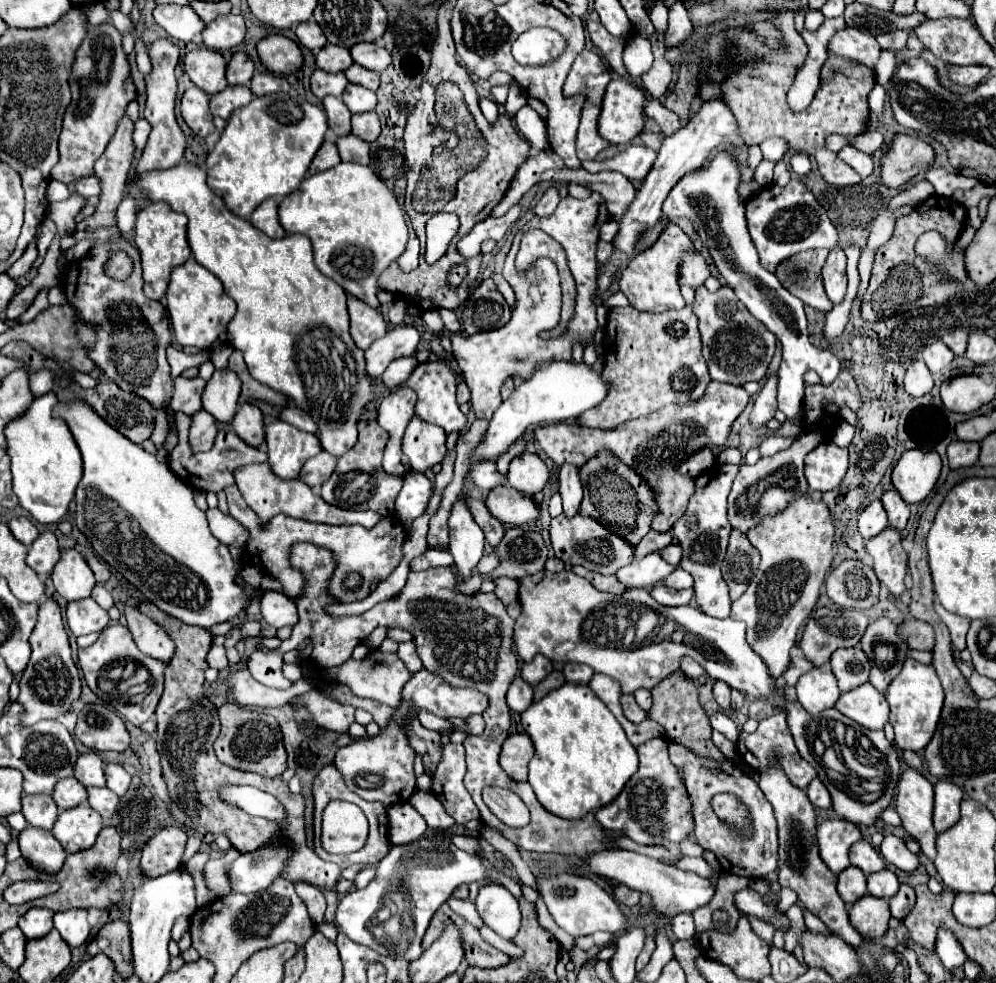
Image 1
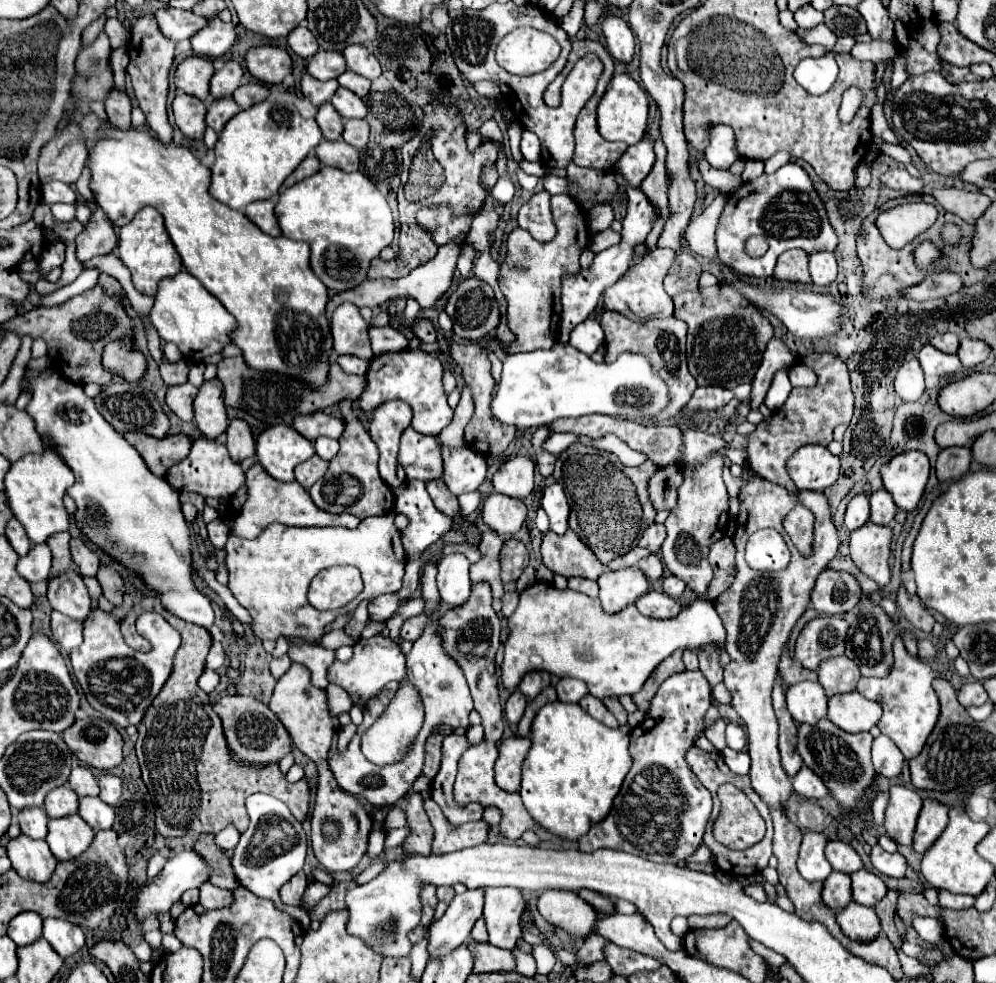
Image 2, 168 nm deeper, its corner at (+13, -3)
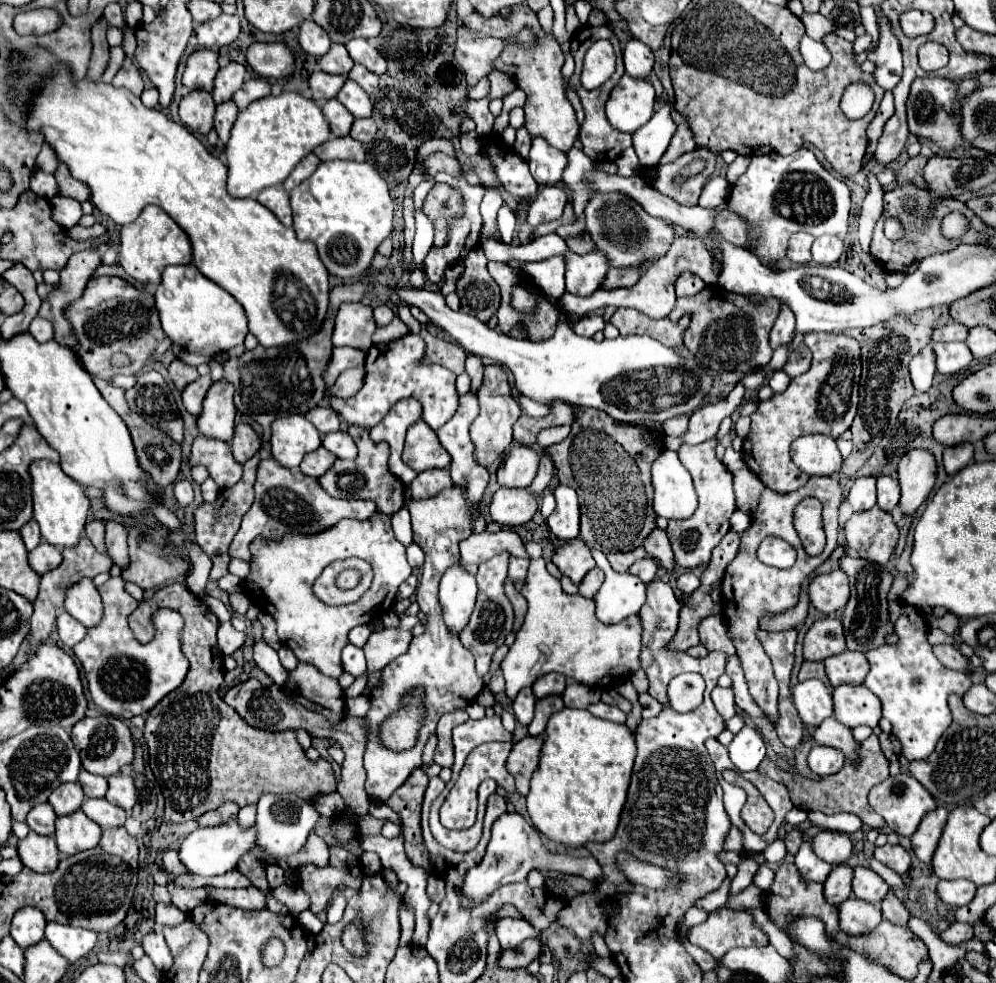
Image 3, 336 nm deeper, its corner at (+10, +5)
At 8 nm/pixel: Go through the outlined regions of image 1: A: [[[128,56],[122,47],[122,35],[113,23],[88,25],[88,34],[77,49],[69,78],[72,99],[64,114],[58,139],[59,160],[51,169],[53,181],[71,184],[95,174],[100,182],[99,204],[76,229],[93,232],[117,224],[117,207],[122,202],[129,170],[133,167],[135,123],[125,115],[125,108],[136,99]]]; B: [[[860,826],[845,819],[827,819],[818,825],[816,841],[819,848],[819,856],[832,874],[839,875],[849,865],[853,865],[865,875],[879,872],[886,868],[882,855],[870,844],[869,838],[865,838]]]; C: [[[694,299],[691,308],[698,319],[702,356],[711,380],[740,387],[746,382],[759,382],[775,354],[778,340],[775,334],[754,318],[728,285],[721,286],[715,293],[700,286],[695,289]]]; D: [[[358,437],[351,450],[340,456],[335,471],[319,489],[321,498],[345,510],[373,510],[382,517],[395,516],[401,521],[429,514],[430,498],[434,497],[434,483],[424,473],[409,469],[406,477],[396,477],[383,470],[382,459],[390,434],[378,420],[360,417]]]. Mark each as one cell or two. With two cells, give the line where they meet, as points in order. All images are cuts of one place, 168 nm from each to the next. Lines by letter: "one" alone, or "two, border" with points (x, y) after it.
A: two, border (124, 114), (118, 120), (108, 144), (93, 165), (94, 173)
B: two, border (864, 838), (858, 839), (848, 849), (847, 854), (851, 864)
C: one
D: two, border (402, 477), (402, 486), (394, 501), (394, 514)

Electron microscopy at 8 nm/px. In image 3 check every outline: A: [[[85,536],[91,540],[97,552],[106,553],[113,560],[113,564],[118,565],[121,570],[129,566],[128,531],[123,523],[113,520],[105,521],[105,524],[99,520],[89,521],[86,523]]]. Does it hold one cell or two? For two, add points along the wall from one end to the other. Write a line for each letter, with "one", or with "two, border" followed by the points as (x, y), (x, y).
A: two, border (104, 524), (104, 538), (106, 552)

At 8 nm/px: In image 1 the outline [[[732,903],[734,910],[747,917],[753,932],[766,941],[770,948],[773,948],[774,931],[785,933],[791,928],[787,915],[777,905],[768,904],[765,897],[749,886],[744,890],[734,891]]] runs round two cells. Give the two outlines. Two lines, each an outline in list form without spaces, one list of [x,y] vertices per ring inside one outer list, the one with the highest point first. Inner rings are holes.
[[[748,886],[744,890],[732,893],[734,910],[742,915],[755,916],[761,922],[771,924],[775,931],[787,932],[791,928],[791,922],[785,913],[776,906],[767,903],[765,897]]]
[[[748,916],[747,919],[749,920],[749,924],[751,924],[753,932],[766,941],[770,948],[773,948],[772,938],[775,931],[773,926],[766,922],[761,922],[761,920],[759,920],[759,918],[755,918],[755,916]]]

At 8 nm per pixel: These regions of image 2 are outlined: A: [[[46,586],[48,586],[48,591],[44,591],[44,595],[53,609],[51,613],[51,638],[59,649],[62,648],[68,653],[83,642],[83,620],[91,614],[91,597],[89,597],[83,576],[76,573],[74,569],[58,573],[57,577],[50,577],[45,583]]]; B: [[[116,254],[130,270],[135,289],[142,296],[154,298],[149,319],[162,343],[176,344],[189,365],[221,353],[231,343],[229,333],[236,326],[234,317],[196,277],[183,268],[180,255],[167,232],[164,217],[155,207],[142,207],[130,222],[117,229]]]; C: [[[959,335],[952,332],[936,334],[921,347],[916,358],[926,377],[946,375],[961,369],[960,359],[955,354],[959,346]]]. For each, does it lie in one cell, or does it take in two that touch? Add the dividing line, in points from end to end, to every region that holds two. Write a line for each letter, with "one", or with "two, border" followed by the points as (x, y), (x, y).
A: two, border (53, 610), (58, 610), (74, 619), (82, 620)
B: two, border (183, 268), (172, 276), (163, 278), (156, 285), (156, 292), (153, 297)
C: two, border (929, 341), (934, 347), (943, 352), (954, 354)

